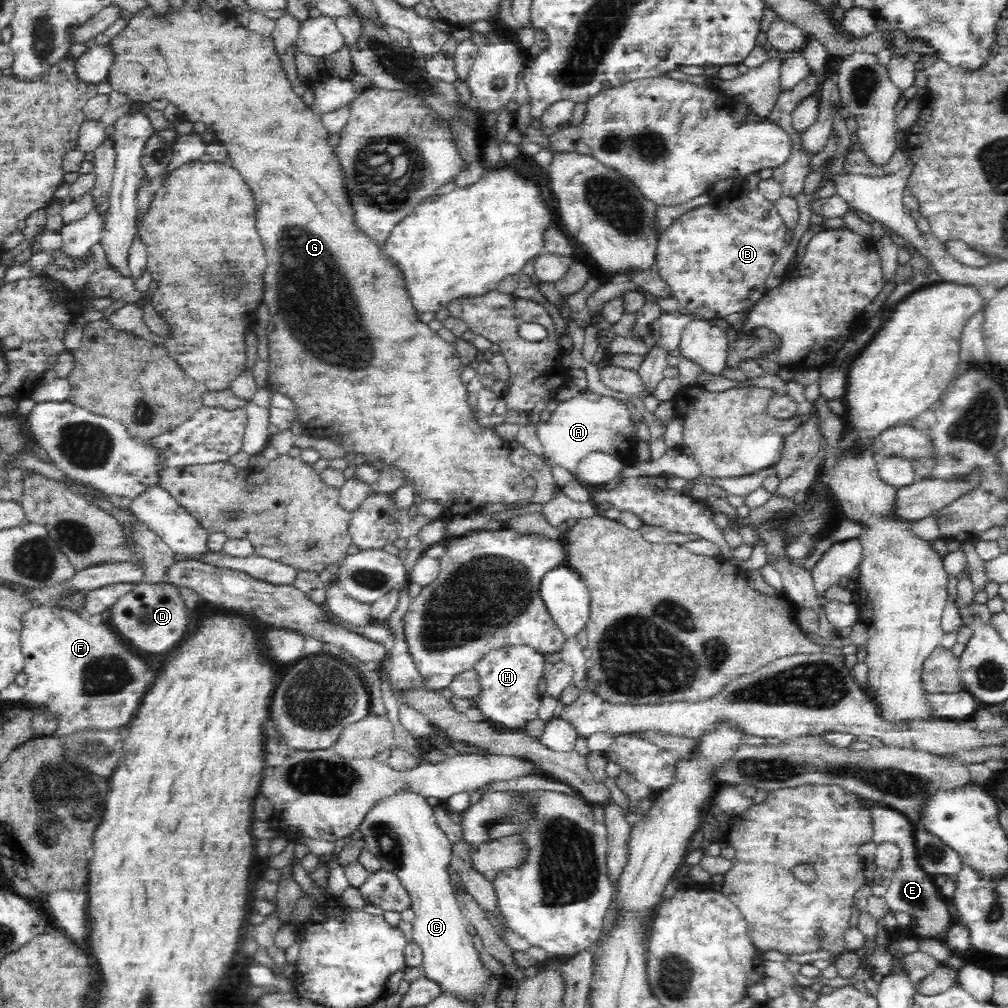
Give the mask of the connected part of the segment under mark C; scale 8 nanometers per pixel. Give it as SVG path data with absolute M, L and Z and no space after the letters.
M410 785L380 797L357 826L364 848L373 854L381 869L395 874L408 893L414 913L413 942L424 953L422 967L428 978L442 985L442 993L458 993L475 1001L489 971L479 961L469 920L461 914L454 887L450 884L452 842L438 827L426 797Z

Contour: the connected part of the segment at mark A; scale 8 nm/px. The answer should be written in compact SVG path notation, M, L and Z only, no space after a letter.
M584 390L576 396L560 400L548 422L538 424L536 436L545 456L552 462L576 474L577 464L588 453L598 451L624 462L635 459L639 438L630 411L622 401Z

